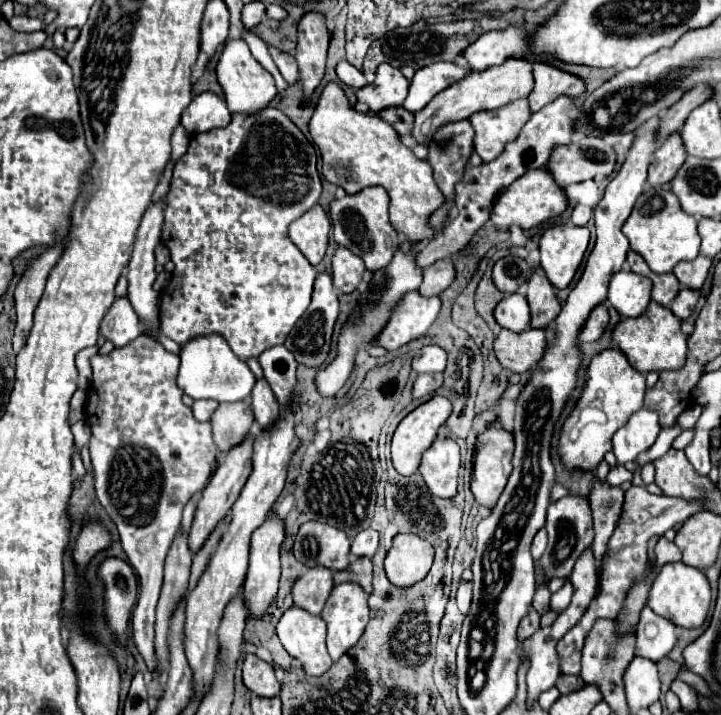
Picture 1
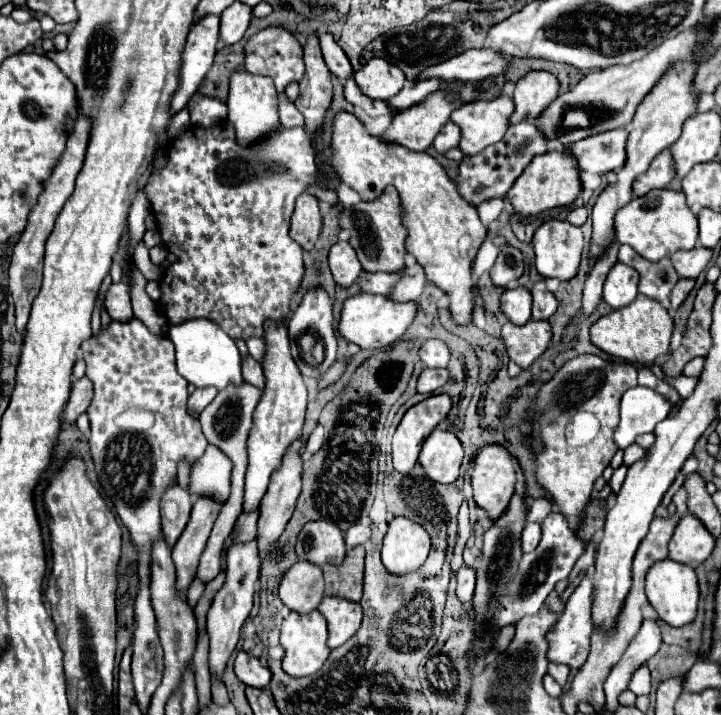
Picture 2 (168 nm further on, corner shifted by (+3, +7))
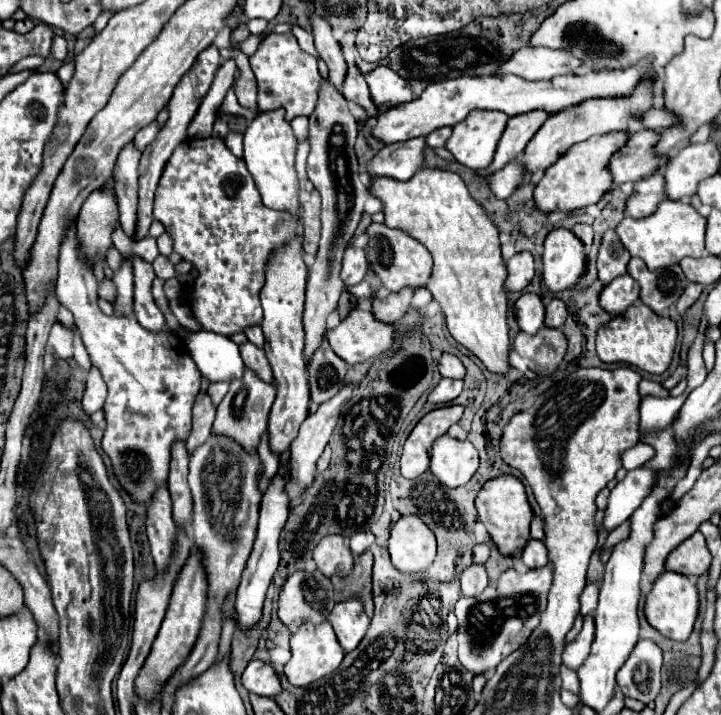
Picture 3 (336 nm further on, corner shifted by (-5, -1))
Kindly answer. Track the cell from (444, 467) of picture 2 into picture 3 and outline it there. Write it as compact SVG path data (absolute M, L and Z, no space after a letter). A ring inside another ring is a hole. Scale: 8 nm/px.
M441 436L431 448L431 472L447 488L463 486L479 468L479 454L469 440Z

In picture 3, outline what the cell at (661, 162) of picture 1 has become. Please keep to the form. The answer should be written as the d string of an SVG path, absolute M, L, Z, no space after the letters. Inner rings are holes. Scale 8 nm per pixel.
M655 172L653 176L635 182L633 194L627 198L625 212L631 218L647 218L647 216L651 216L655 212L657 204L665 198L663 184L665 184L663 182L663 172Z

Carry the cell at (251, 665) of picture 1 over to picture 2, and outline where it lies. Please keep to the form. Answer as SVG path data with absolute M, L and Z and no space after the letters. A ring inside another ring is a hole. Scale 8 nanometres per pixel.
M243 650L235 658L235 674L245 686L253 688L265 688L271 682L271 670L263 666L259 658Z

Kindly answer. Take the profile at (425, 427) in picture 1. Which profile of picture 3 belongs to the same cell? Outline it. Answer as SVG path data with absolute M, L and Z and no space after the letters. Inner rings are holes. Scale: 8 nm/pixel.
M443 406L425 414L405 440L401 454L401 476L417 478L429 468L431 444L443 436L451 424L459 422L463 406Z

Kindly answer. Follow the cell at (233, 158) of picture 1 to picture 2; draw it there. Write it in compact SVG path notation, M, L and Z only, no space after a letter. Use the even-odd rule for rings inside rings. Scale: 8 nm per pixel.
M221 124L221 126L213 126L213 128L199 128L199 126L191 126L187 128L177 140L171 142L169 150L167 150L167 166L161 168L159 172L155 172L147 186L145 192L149 196L151 208L153 208L153 216L157 220L157 228L159 234L163 238L163 246L167 248L167 252L177 256L177 262L173 262L161 276L161 300L159 306L165 312L165 318L169 320L169 324L181 324L185 320L193 320L193 318L207 318L213 320L215 324L219 324L233 340L249 340L249 338L261 338L265 328L263 322L267 320L275 320L281 322L291 314L291 302L295 292L301 288L301 280L305 276L305 266L303 266L303 248L301 244L297 244L295 240L291 240L289 236L289 218L293 214L295 208L295 200L309 190L309 186L315 182L317 178L317 166L315 166L315 156L313 156L313 148L311 148L311 140L305 132L303 126L279 126L279 132L271 132L271 136L267 136L267 140L259 140L259 144L251 144L251 148L239 148L239 144L235 144L235 128L231 128L231 124Z

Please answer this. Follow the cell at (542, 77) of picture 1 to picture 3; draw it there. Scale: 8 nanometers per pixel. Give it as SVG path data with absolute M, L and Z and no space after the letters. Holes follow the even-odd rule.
M541 110L509 118L507 128L505 128L505 132L503 132L503 136L499 140L499 146L497 146L493 162L489 164L489 168L479 170L477 174L483 176L483 178L491 176L491 172L499 170L499 168L503 168L503 164L515 160L525 150L527 142L535 136L535 132L543 126L543 122L547 118L549 118L549 114L541 112Z

